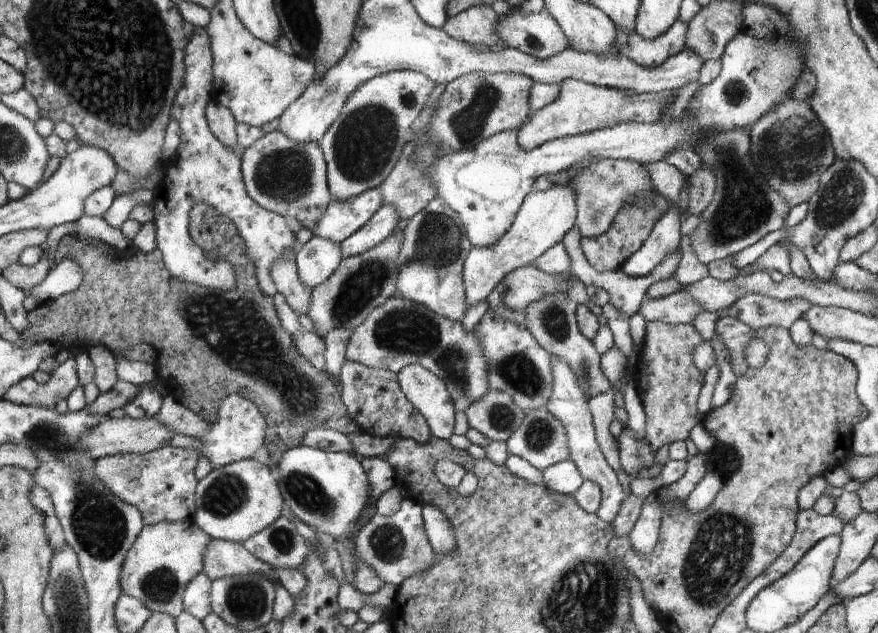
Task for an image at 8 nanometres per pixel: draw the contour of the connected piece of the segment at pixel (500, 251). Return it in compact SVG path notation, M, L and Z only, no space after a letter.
M557 185L546 191L534 190L526 196L514 223L495 244L488 247L472 246L463 265L465 304L468 309L486 301L490 293L511 272L530 265L552 249L575 226L577 205L573 187Z

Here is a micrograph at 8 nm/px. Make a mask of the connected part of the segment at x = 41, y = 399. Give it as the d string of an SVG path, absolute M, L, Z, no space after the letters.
M71 356L51 373L51 380L44 385L36 384L33 376L24 378L4 394L3 400L38 409L54 409L59 400L68 399L79 386L75 366L75 360Z

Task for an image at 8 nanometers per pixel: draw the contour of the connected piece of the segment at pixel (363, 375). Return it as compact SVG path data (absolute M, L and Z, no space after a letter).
M347 360L337 383L341 390L342 403L346 406L350 419L362 433L374 437L413 439L418 445L425 445L433 436L428 420L422 417L399 388L397 374Z

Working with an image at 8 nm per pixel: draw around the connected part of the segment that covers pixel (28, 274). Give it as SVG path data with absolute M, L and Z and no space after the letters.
M48 248L35 266L20 265L16 263L2 270L2 276L16 289L20 289L25 296L29 291L41 282L50 270Z

